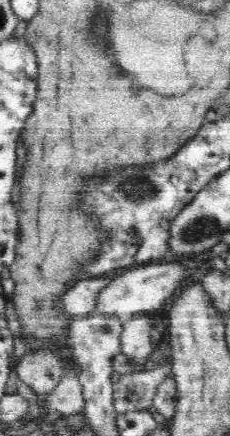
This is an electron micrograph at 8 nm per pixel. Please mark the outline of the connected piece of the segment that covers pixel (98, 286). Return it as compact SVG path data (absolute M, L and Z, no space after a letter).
M112 271L101 276L101 278L93 278L93 280L81 280L81 284L77 284L77 288L73 288L73 292L69 292L69 296L63 296L63 308L72 312L78 317L93 314L97 308L97 296L99 292L113 282L113 278L117 276L117 272Z

